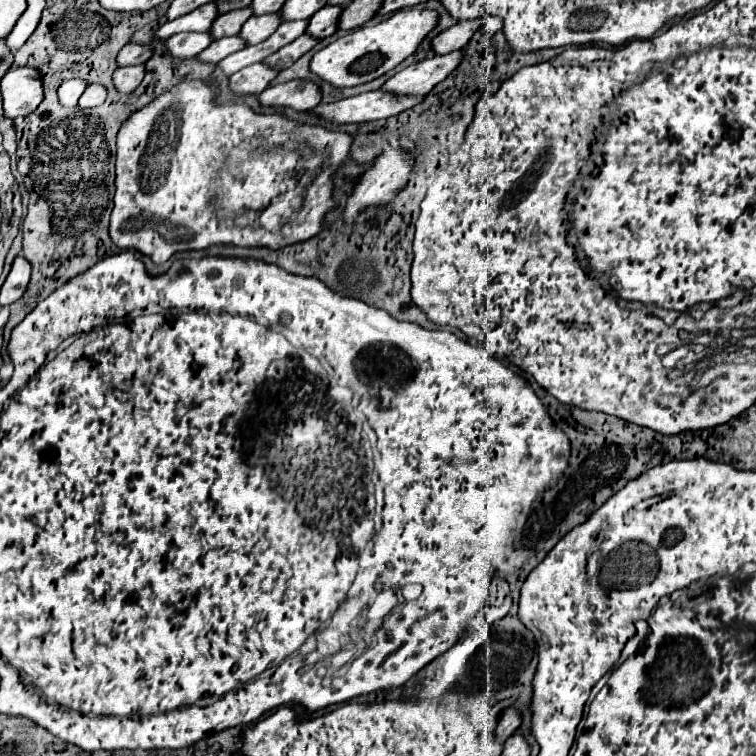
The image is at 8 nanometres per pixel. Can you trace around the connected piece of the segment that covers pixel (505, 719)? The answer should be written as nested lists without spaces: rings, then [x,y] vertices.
[[[507,708],[499,720],[499,726],[497,726],[497,732],[495,732],[495,738],[497,742],[505,742],[517,728],[521,726],[521,712],[517,708]]]

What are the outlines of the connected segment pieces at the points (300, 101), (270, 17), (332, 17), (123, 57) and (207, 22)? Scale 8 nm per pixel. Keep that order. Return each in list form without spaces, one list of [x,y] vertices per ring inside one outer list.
[[[291,80],[269,86],[259,94],[263,106],[283,106],[293,110],[309,110],[321,102],[321,90],[313,80]]]
[[[277,12],[261,14],[261,16],[251,16],[243,24],[241,34],[245,34],[245,38],[249,38],[249,44],[263,42],[279,28],[279,24],[281,24],[281,14],[277,14]]]
[[[325,6],[321,8],[317,14],[313,14],[313,18],[309,18],[309,30],[313,36],[317,38],[327,38],[331,34],[337,32],[339,26],[339,18],[341,18],[343,6]]]
[[[127,44],[121,48],[121,54],[117,56],[119,66],[131,66],[131,64],[145,64],[153,56],[153,48],[149,44]]]
[[[217,2],[213,4],[205,4],[177,20],[171,20],[167,24],[163,24],[159,30],[157,30],[157,36],[159,38],[171,38],[173,34],[179,34],[179,32],[201,32],[201,30],[209,30],[211,24],[219,18],[219,10],[217,10]]]

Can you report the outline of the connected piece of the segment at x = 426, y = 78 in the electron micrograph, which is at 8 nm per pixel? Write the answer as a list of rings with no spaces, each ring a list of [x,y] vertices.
[[[465,50],[437,54],[429,60],[407,66],[383,84],[383,90],[393,94],[429,94],[439,82],[443,82],[465,58]]]

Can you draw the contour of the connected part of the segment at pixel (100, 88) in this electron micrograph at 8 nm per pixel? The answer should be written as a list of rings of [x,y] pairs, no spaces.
[[[91,84],[87,86],[85,94],[79,100],[79,108],[95,108],[99,104],[103,104],[107,98],[107,88],[103,84]]]

